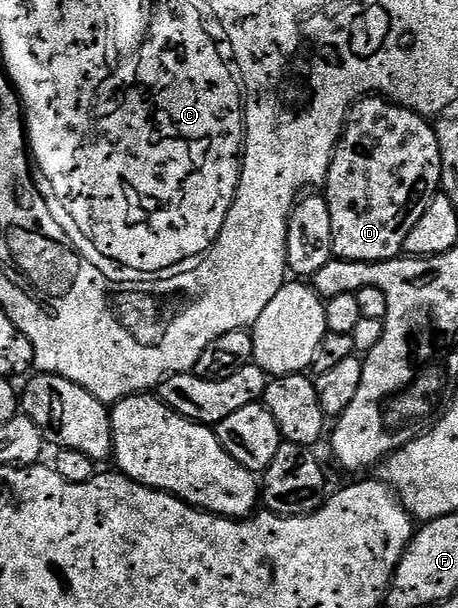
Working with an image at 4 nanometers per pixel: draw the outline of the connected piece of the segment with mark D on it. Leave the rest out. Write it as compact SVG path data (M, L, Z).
M385 97L359 99L342 130L324 184L324 198L332 217L334 258L353 263L383 263L399 258L408 233L428 213L428 205L440 194L441 185L442 158L431 120Z

